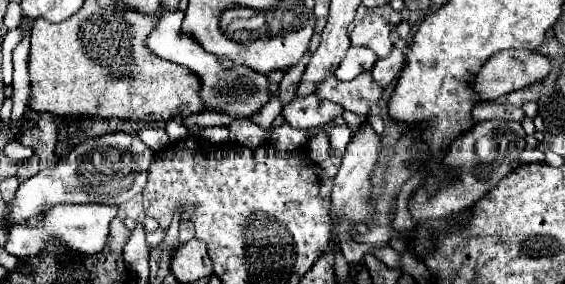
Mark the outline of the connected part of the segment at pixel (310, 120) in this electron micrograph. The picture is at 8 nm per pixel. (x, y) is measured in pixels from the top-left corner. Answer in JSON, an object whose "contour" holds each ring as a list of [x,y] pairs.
{"contour":[[[311,94],[307,98],[297,98],[283,108],[285,124],[293,128],[303,128],[303,130],[329,124],[339,114],[343,114],[343,106],[323,100],[317,94]]]}

